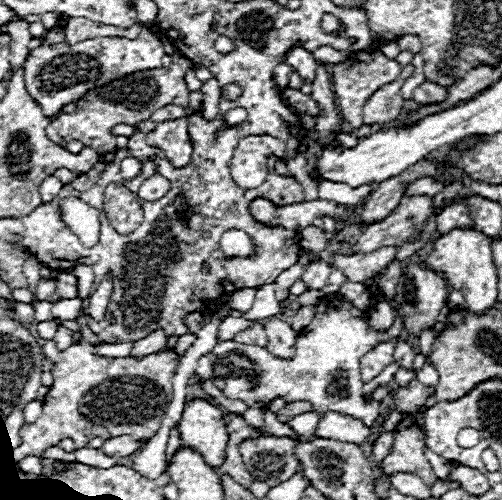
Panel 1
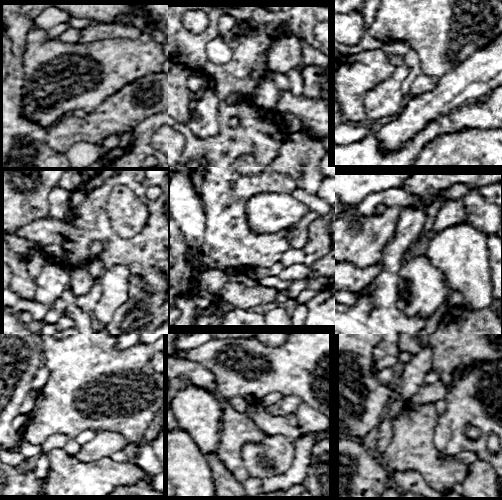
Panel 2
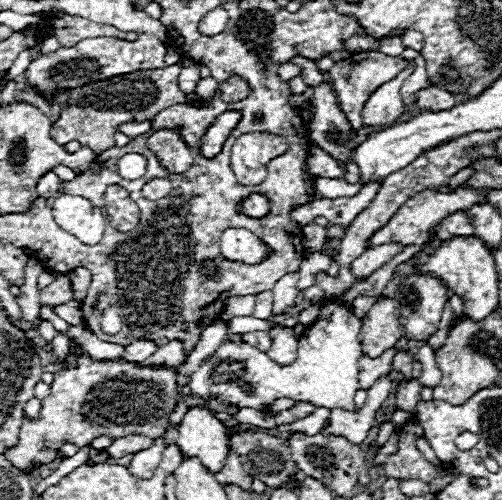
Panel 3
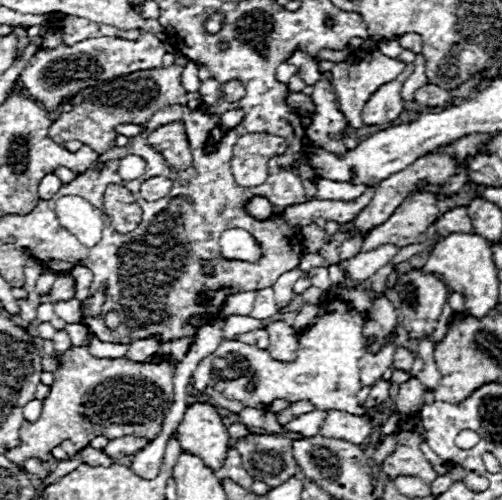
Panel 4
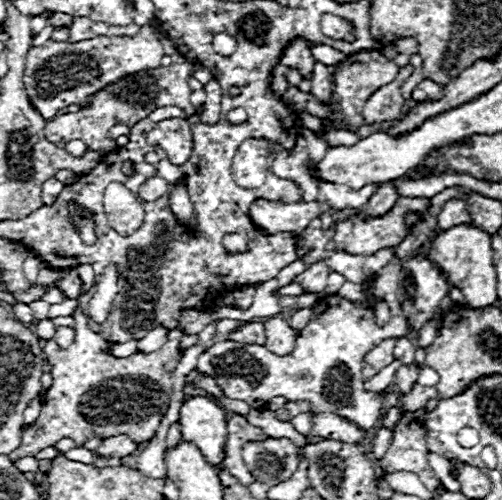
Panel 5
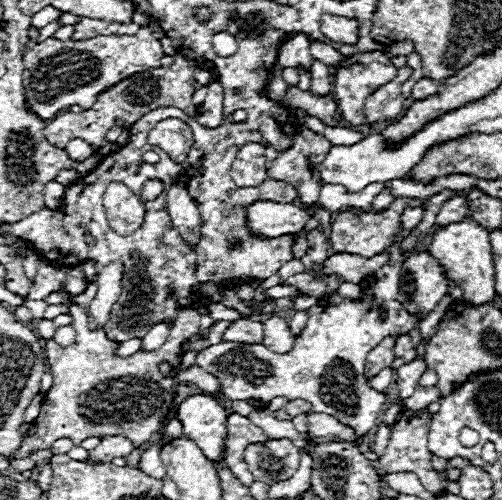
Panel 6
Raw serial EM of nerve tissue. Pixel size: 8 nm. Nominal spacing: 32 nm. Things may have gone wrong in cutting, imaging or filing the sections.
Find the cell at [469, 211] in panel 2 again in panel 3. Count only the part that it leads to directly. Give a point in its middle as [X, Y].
[488, 225]

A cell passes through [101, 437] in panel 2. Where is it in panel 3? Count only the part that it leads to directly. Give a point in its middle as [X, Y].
[131, 445]

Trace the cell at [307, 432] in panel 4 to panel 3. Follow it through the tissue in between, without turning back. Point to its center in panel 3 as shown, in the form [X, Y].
[312, 424]

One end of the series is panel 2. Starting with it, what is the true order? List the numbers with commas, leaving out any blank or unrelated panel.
2, 6, 5, 1, 4, 3

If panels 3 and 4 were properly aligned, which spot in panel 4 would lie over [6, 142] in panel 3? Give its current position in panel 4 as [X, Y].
[6, 142]

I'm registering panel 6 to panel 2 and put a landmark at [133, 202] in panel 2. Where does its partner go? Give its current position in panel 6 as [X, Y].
[130, 199]

